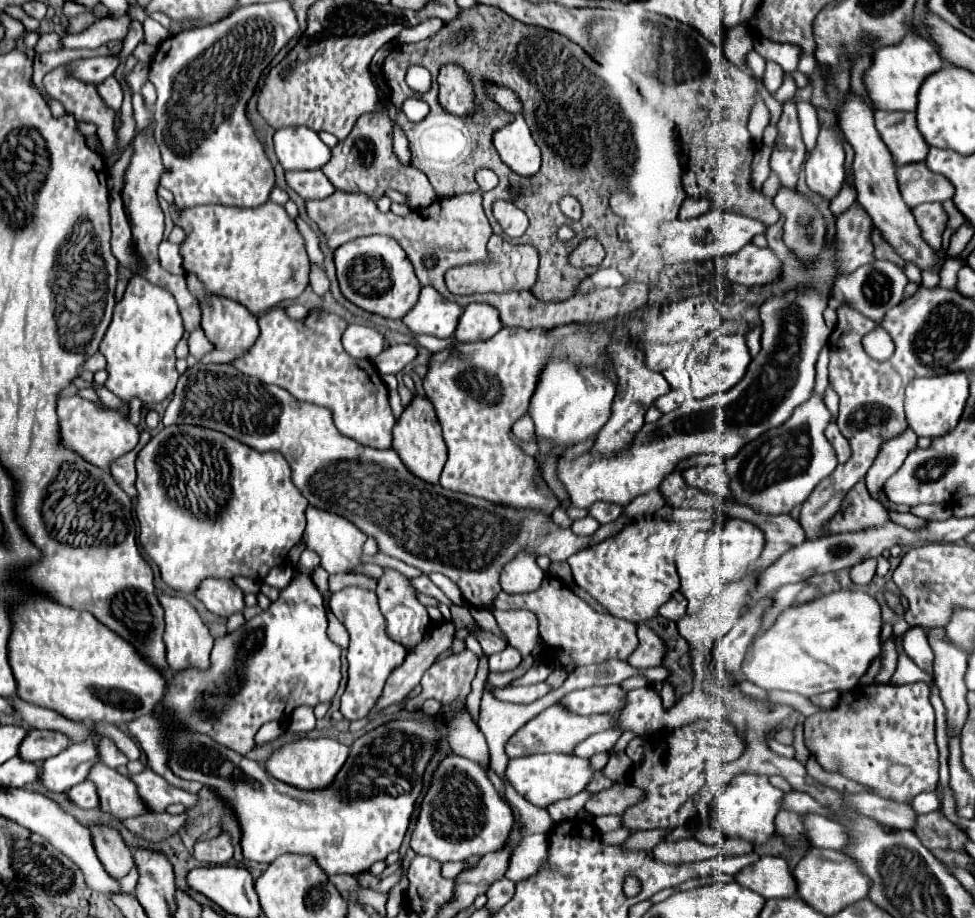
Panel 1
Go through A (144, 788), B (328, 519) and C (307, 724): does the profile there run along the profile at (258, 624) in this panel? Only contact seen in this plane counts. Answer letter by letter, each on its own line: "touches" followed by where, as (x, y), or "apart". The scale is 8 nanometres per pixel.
A: touches (170, 782)
B: touches (315, 552)
C: touches (297, 709)

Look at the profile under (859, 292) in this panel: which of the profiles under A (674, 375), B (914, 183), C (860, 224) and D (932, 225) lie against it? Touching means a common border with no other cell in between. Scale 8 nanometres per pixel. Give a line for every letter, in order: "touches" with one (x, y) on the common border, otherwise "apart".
A: apart
B: apart
C: touches (857, 267)
D: apart

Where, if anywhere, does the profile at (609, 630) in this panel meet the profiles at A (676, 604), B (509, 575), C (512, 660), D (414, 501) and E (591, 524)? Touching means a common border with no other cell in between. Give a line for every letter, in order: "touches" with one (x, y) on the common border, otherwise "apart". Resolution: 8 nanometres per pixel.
A: apart
B: touches (523, 593)
C: apart
D: touches (518, 609)
E: apart

